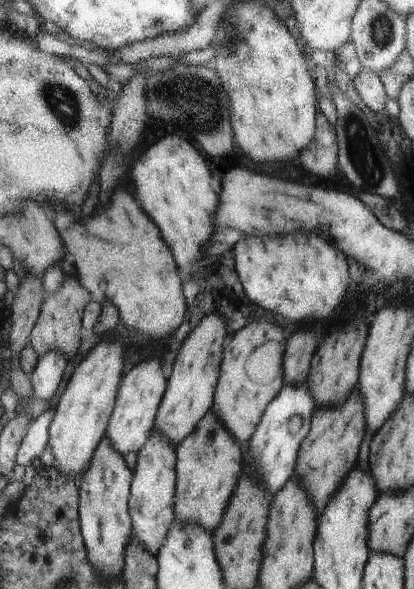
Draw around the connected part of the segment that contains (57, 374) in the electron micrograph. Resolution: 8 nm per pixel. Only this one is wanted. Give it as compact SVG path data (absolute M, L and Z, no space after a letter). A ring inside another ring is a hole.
M60 350L48 352L46 356L42 356L41 360L32 374L35 393L42 402L54 402L60 386L64 382L66 369L68 368L70 359L66 354L62 354Z

